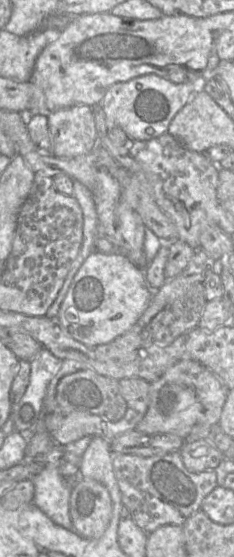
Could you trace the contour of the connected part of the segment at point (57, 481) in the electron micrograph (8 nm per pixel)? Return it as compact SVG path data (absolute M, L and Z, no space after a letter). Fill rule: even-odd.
M85 436L66 446L55 444L46 454L33 460L25 460L44 463L43 470L31 479L35 488L33 504L53 522L68 530L73 530L70 517L70 497L74 486L70 486L66 477L62 476L59 471L61 458L65 452L81 457L91 439L92 436Z

